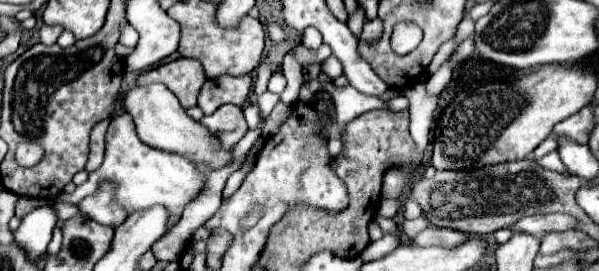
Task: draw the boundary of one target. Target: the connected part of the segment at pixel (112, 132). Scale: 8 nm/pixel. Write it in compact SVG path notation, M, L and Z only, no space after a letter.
M120 112L112 118L108 132L106 132L106 152L104 162L98 170L88 174L88 180L78 186L72 194L58 196L58 200L66 200L72 204L78 204L82 198L96 192L100 180L114 180L118 184L116 188L116 200L128 210L128 214L136 210L150 208L154 204L162 204L172 212L170 226L176 224L182 216L184 206L198 196L198 192L204 188L204 178L198 174L194 164L186 160L184 156L178 156L176 152L156 150L148 144L144 144L134 130L134 122L126 112Z

